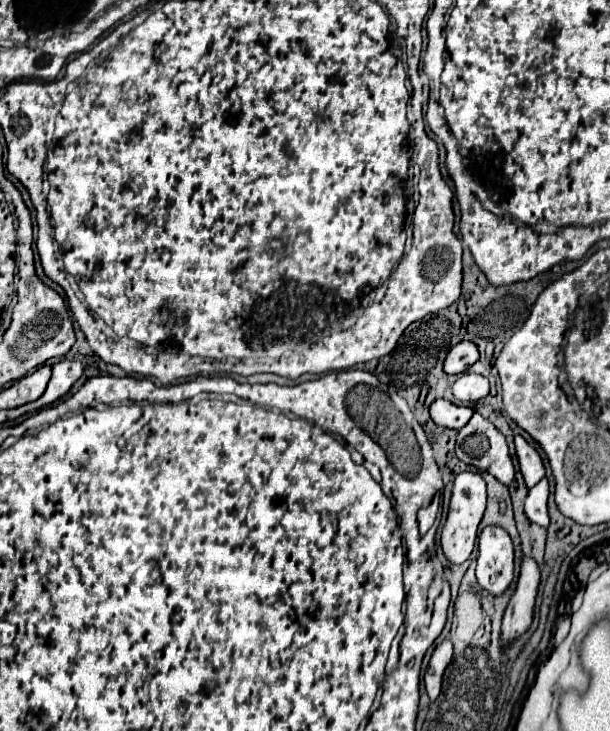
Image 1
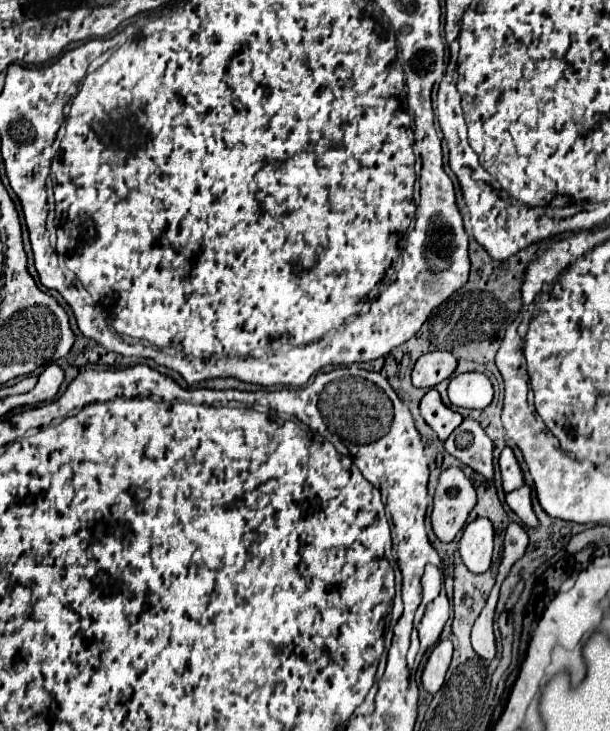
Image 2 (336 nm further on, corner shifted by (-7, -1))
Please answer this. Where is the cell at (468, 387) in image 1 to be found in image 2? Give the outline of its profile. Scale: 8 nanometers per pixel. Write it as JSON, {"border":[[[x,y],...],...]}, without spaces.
{"border":[[[461,373],[451,377],[447,393],[455,407],[485,409],[493,399],[493,385],[483,373]]]}

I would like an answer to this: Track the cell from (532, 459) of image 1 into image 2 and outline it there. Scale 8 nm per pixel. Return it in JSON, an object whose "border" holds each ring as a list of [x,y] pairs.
{"border":[[[505,447],[499,455],[499,471],[501,471],[501,479],[503,479],[503,491],[515,491],[517,487],[521,487],[523,481],[523,471],[517,465],[517,459],[513,455],[513,451],[509,447]]]}

